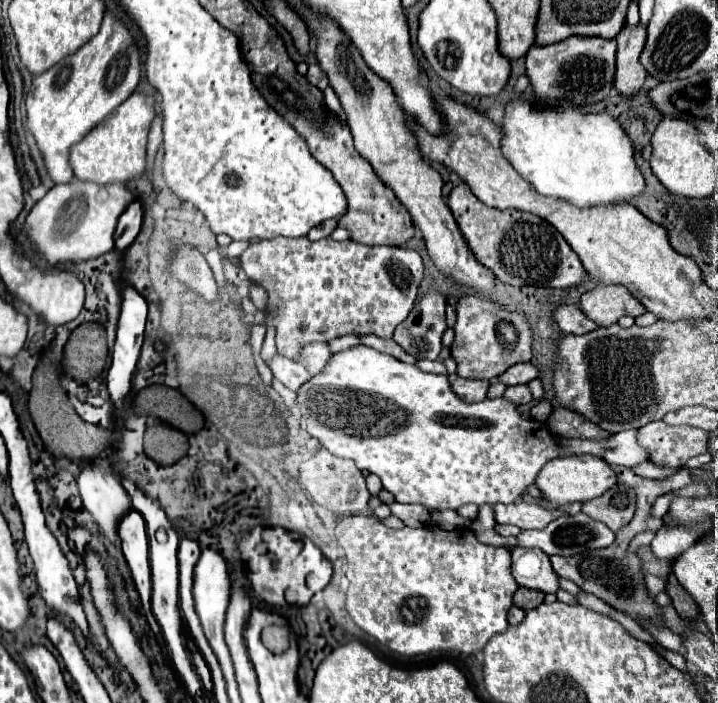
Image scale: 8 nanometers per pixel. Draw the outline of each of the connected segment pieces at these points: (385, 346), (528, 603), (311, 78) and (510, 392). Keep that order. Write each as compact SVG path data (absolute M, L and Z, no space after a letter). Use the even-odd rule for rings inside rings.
M360 336L360 340L362 340L362 344L372 346L372 348L376 348L376 350L384 352L384 354L390 354L390 356L402 360L402 362L416 364L416 358L410 356L408 352L404 352L404 350L402 350L394 340L382 340L382 338L376 338L376 336Z
M518 588L514 594L514 606L522 608L522 610L532 610L536 606L540 606L544 602L544 592L540 590L526 590L526 588Z
M310 64L308 72L306 72L306 80L308 80L312 86L320 88L320 90L328 88L328 80L326 80L326 74L322 72L322 68L320 68L318 64Z
M518 384L518 386L508 386L504 396L516 404L528 404L532 400L532 392L526 384Z

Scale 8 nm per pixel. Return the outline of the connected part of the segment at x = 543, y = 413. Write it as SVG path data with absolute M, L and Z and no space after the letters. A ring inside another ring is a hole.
M542 400L540 404L536 404L534 408L532 408L532 418L534 420L540 420L540 422L544 422L548 416L550 416L550 412L552 412L552 404L548 402L548 400Z

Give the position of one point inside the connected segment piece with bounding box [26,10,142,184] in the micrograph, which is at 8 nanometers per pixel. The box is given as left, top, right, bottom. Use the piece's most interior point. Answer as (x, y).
(65, 102)

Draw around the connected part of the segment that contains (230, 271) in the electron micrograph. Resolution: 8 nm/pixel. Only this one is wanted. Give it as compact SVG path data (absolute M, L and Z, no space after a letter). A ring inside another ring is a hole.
M228 258L224 260L224 276L226 276L226 280L230 280L230 282L234 282L235 285L240 285L241 283L250 283L253 282L248 279L245 272L240 270L240 266L234 266Z

